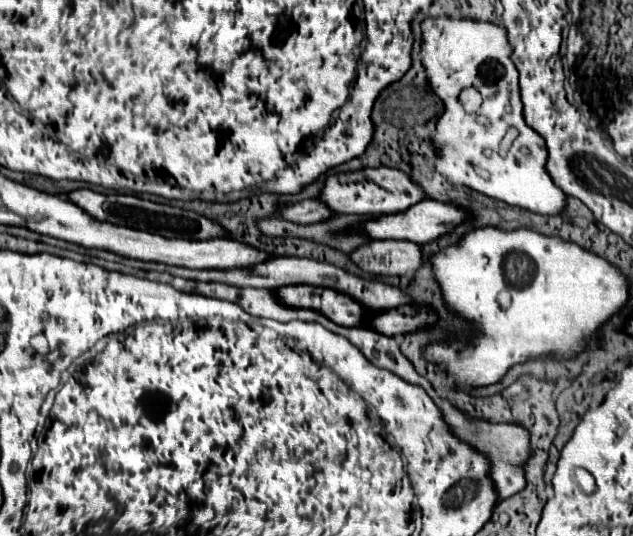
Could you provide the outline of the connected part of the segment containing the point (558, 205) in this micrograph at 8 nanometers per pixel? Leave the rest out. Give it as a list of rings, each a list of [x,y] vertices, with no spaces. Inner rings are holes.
[[[440,16],[428,18],[422,22],[422,64],[426,70],[428,84],[432,92],[442,100],[444,112],[436,122],[436,130],[430,136],[430,144],[436,152],[434,168],[454,186],[466,186],[488,198],[518,206],[536,214],[560,214],[566,208],[566,194],[552,182],[552,176],[546,170],[546,144],[542,136],[530,128],[522,114],[522,102],[518,92],[518,70],[510,60],[508,32],[502,24],[488,20],[474,20],[464,16]],[[464,86],[476,86],[482,92],[482,106],[478,114],[468,114],[460,104],[460,90]]]

